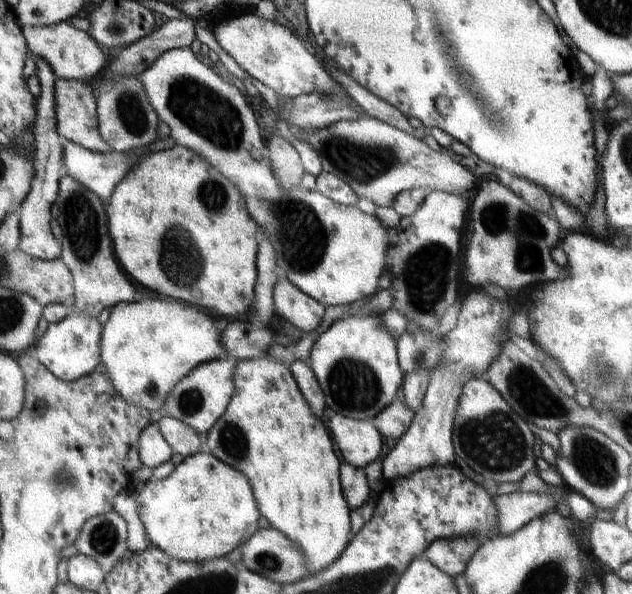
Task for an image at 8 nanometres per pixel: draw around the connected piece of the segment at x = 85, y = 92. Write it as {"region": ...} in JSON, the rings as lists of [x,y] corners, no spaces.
{"region":[[[57,78],[55,82],[55,113],[57,122],[57,133],[61,138],[65,138],[85,149],[92,152],[97,152],[98,154],[108,154],[113,151],[112,147],[101,137],[98,130],[98,115],[96,112],[96,97],[94,95],[94,90],[96,84],[94,82],[89,82],[85,80],[66,80]]]}

